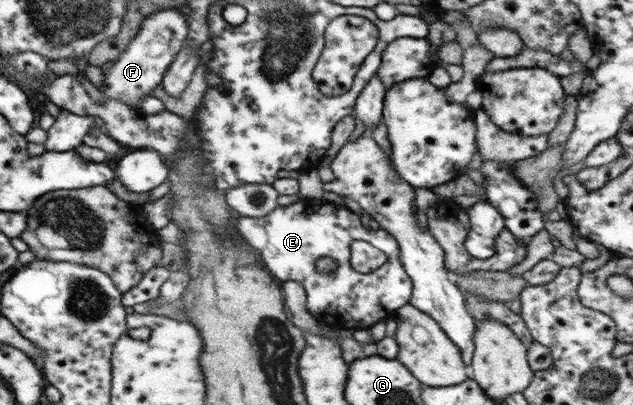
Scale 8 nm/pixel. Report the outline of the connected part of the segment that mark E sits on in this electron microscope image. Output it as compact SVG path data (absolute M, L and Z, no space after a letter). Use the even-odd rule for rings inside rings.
M302 198L289 206L276 206L264 217L236 218L234 230L238 230L238 236L250 248L256 250L264 268L278 282L293 281L299 283L305 292L305 309L318 323L328 325L336 331L347 333L354 328L356 330L369 328L376 322L385 322L386 319L392 318L396 310L406 305L411 297L412 282L399 262L399 248L394 237L380 227L376 230L362 227L359 216L344 206L336 208L320 199ZM353 240L363 240L370 243L370 246L381 250L386 255L386 260L376 270L372 270L368 274L360 274L356 270L352 270L349 265L349 246ZM318 256L332 258L336 263L336 269L330 273L317 273L314 269L314 261Z

